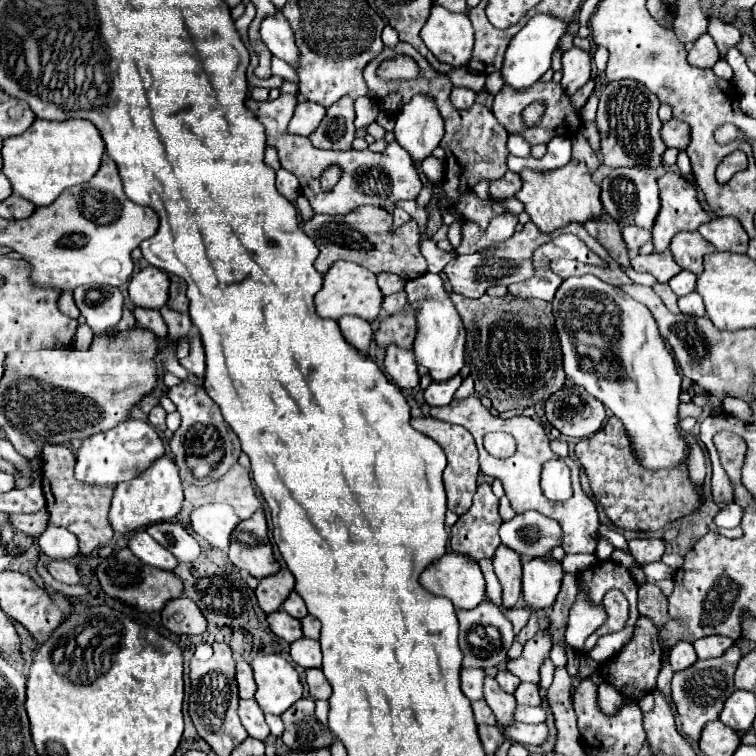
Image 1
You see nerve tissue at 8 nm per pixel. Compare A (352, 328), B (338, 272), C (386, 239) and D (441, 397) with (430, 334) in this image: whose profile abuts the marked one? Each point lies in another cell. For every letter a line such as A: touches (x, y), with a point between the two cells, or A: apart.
A: apart
B: apart
C: touches (416, 277)
D: touches (447, 378)

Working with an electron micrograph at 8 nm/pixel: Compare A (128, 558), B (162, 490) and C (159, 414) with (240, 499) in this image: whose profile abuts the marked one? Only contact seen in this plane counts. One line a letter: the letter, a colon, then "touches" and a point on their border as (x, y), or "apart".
A: apart
B: touches (183, 493)
C: apart

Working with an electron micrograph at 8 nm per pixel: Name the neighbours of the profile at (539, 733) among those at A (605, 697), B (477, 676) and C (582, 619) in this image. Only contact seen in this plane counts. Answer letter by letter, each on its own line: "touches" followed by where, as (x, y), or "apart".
A: apart
B: apart
C: apart

